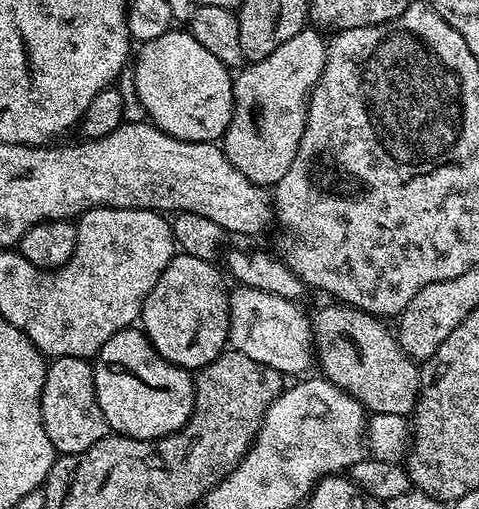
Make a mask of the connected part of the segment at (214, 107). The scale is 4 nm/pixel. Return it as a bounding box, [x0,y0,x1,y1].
[133,29,233,143]

